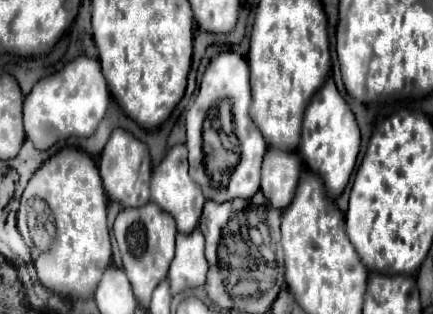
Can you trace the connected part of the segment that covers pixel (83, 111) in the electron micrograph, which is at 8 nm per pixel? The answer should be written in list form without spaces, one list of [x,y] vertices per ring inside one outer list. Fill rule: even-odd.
[[[77,56],[73,62],[67,62],[59,72],[41,78],[27,94],[23,104],[25,134],[39,150],[51,148],[57,138],[91,136],[107,112],[109,100],[111,94],[103,72],[99,70],[99,62],[89,56]]]

